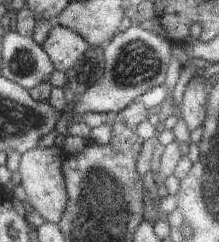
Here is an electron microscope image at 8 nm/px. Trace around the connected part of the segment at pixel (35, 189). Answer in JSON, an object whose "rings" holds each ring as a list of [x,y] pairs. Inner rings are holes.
{"rings":[[[56,145],[45,149],[32,149],[21,156],[19,169],[21,185],[26,192],[26,199],[32,205],[46,223],[59,224],[64,216],[65,209],[68,208],[68,190],[65,186],[63,174],[64,150],[56,148]]]}

